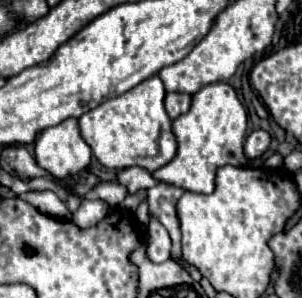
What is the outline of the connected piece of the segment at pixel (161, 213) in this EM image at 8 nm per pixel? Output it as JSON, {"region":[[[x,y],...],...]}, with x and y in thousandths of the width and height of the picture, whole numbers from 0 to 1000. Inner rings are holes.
{"region":[[[520,617],[487,638],[493,725],[520,732],[553,765],[573,805],[573,866],[606,899],[626,899],[626,879],[606,866],[606,846],[599,846],[599,765],[593,765],[593,725],[586,725],[586,671],[599,658],[606,658],[606,638],[560,617]]]}

